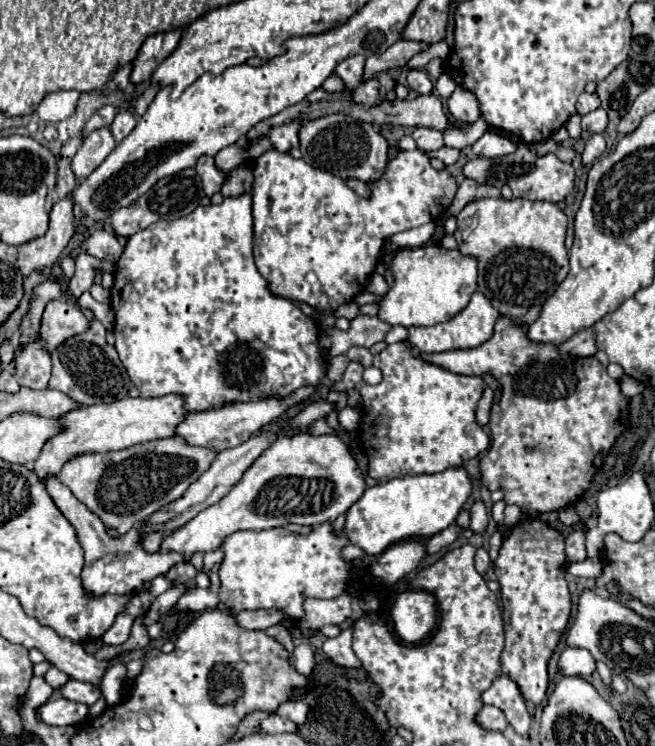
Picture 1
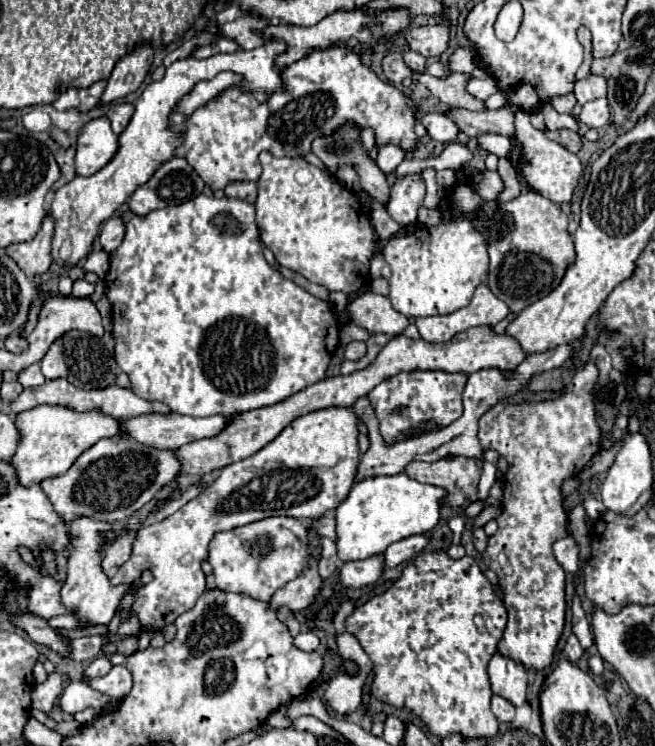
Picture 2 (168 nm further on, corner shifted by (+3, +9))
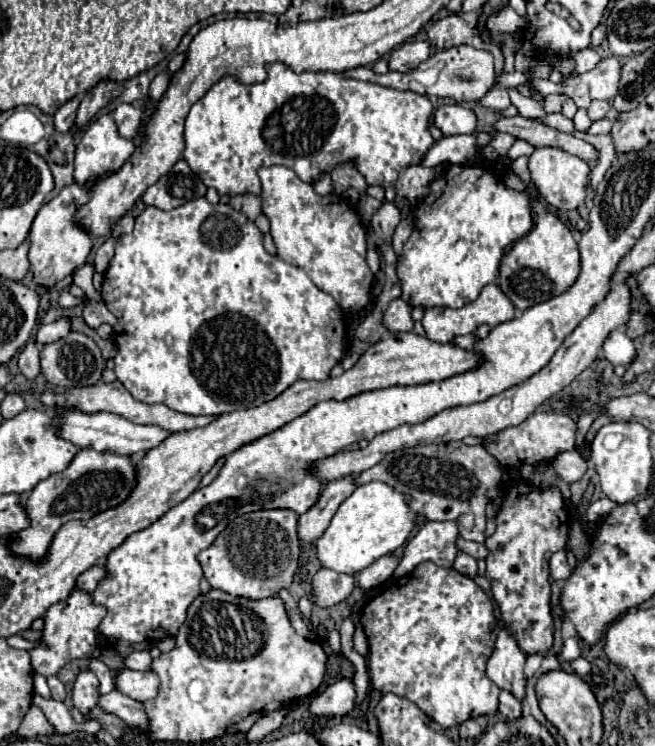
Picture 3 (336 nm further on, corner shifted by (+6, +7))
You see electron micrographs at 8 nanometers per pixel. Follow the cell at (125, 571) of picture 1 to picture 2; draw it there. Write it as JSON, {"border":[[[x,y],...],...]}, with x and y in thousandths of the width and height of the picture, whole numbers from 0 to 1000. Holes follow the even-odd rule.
{"border":[[[118,694],[115,700],[105,702],[105,713],[111,718],[111,737],[108,737],[108,745],[105,745],[105,761],[102,761],[102,777],[99,783],[93,786],[93,807],[99,815],[108,818],[108,823],[124,834],[124,836],[133,836],[133,839],[145,839],[145,836],[157,836],[163,839],[169,834],[169,828],[176,826],[176,818],[179,812],[185,810],[185,802],[194,791],[194,786],[169,786],[166,783],[166,775],[157,769],[154,764],[154,743],[157,743],[157,721],[154,721],[154,710],[166,710],[173,705],[166,705],[163,700],[148,700],[148,697],[139,697],[139,694]]]}

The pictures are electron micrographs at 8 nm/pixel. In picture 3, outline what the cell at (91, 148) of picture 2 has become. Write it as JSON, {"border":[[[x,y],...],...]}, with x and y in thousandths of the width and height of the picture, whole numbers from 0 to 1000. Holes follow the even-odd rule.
{"border":[[[159,153],[147,158],[122,182],[116,193],[116,212],[113,212],[113,241],[119,247],[128,247],[137,236],[165,236],[168,231],[177,231],[186,225],[192,212],[205,204],[205,190],[183,185],[177,166],[168,153]]]}

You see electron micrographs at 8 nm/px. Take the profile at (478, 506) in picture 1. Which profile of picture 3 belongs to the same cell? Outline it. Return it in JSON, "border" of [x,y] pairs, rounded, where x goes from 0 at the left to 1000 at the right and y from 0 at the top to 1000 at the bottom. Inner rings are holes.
{"border":[[[644,753],[632,767],[608,775],[589,794],[568,802],[550,823],[550,836],[562,855],[562,903],[568,922],[598,928],[632,944],[675,979],[693,976],[727,960],[760,954],[760,920],[742,906],[742,887],[754,871],[760,831],[745,796],[715,772],[690,761]]]}

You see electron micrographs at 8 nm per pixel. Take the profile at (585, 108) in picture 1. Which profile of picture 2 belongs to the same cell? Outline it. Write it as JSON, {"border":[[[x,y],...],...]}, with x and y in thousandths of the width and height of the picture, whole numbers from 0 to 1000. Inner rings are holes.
{"border":[[[902,99],[902,102],[890,105],[890,107],[881,107],[875,123],[881,129],[881,137],[890,142],[893,137],[902,137],[902,134],[927,129],[927,107],[921,102]]]}

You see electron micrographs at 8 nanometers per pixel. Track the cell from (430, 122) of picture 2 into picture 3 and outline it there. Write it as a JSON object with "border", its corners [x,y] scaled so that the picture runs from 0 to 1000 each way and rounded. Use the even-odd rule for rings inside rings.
{"border":[[[681,139],[681,142],[666,145],[663,169],[678,182],[721,180],[724,172],[727,172],[727,155],[715,145],[705,145],[705,142],[696,142],[696,139]]]}

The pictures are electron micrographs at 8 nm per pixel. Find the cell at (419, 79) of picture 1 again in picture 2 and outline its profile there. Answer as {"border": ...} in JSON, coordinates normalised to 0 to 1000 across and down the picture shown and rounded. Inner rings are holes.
{"border":[[[615,67],[612,72],[615,72],[618,86],[621,86],[627,94],[634,94],[634,97],[649,97],[649,94],[652,94],[652,78],[649,78],[649,75],[643,75],[643,72],[631,70],[631,67]]]}

